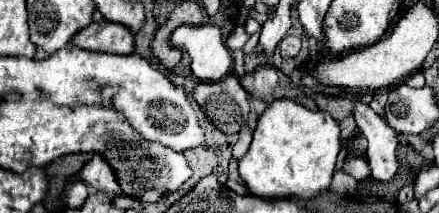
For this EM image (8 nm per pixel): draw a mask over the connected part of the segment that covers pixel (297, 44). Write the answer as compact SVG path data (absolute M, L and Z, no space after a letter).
M286 36L280 44L280 54L282 54L282 58L296 58L300 54L300 48L302 48L300 38Z

